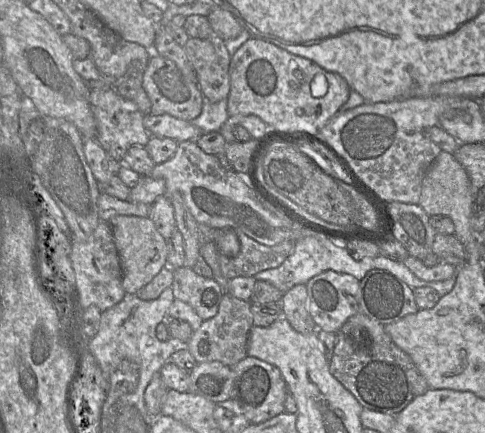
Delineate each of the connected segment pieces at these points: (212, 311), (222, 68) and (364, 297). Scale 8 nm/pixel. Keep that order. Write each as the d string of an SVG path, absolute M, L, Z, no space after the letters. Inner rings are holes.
M184 266L174 270L171 288L174 298L189 304L203 321L217 314L224 295L214 278L203 277Z
M217 35L206 39L189 37L183 48L196 71L198 86L205 100L217 103L227 99L231 55L225 41Z
M373 269L359 280L359 311L382 325L418 312L413 289L382 269Z

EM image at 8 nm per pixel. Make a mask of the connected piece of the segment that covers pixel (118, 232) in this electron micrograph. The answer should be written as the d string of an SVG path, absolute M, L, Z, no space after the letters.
M117 215L107 222L112 227L113 239L118 252L122 287L126 293L136 294L165 266L168 254L167 241L156 230L149 217Z

